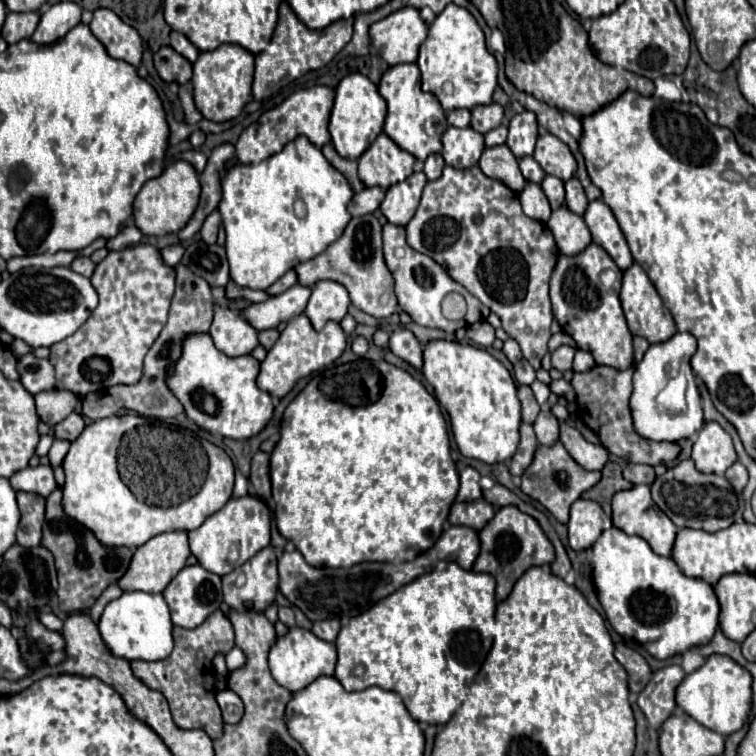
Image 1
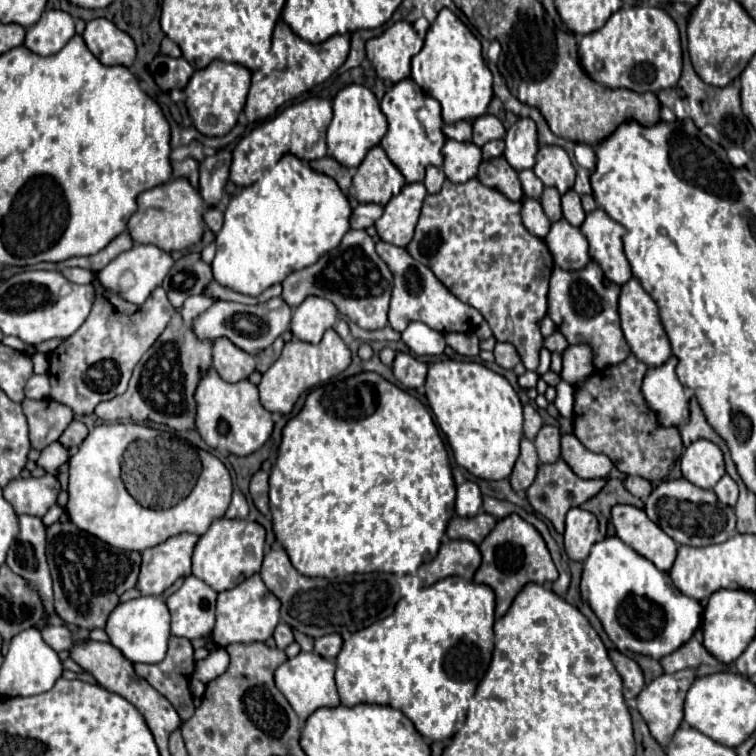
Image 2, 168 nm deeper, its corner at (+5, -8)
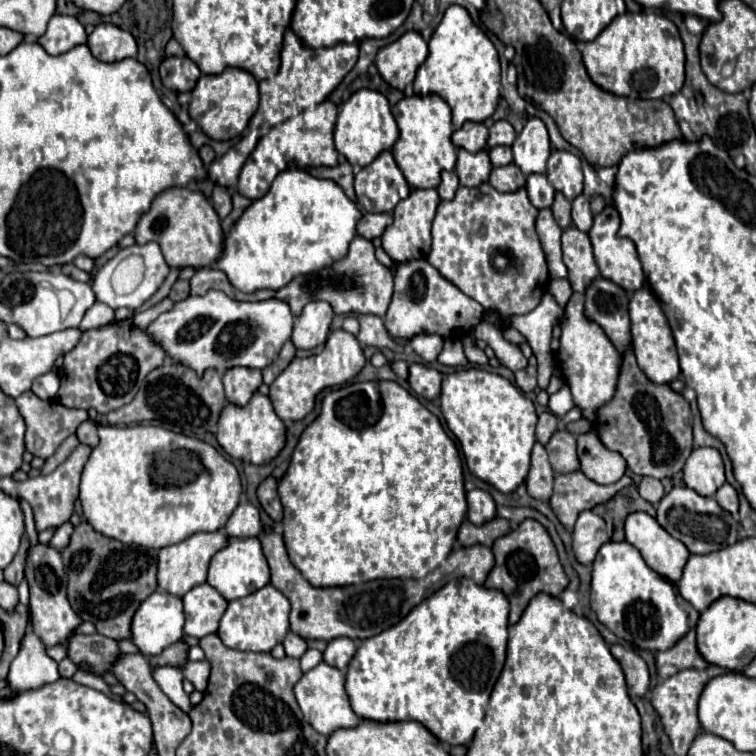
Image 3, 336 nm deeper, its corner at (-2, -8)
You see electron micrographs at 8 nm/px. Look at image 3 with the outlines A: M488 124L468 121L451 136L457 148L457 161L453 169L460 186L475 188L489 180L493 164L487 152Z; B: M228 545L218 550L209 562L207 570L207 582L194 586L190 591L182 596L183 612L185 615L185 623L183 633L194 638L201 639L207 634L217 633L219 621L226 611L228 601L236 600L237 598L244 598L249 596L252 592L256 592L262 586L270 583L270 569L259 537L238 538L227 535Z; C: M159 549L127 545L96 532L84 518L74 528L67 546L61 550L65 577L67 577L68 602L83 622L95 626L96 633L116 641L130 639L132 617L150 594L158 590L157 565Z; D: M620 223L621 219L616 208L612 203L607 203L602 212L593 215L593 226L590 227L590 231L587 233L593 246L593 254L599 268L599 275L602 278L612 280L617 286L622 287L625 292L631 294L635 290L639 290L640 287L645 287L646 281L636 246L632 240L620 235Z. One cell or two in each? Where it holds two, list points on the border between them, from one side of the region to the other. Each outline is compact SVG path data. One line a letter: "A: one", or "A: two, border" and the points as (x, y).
A: two, border (457, 149), (463, 148), (469, 151), (486, 149)
B: two, border (206, 583), (209, 583), (227, 601)
C: one
D: one

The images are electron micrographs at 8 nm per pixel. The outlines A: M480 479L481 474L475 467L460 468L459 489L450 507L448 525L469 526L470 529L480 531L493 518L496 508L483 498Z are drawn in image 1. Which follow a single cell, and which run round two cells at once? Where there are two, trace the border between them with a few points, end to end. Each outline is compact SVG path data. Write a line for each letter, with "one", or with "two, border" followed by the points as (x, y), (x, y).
A: two, border (482, 497), (472, 501), (455, 501)

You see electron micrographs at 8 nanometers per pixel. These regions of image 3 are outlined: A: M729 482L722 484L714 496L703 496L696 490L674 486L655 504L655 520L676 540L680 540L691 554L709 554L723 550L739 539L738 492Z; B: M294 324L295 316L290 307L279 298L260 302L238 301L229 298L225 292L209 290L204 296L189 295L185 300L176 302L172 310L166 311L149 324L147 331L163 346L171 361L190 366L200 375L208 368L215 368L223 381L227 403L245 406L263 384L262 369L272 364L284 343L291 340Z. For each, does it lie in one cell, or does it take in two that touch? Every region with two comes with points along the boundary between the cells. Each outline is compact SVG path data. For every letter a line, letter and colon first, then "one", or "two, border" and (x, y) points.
A: two, border (714, 496), (721, 506), (737, 518)
B: two, border (261, 371), (256, 367), (234, 365), (229, 367), (222, 374), (222, 377)

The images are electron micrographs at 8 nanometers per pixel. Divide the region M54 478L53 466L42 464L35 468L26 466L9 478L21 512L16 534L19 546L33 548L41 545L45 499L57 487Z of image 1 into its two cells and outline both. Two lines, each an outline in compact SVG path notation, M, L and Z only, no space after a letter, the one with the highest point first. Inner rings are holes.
M39 464L35 468L26 466L18 472L14 472L9 478L10 485L14 491L34 493L46 499L56 489L53 466Z
M15 491L21 520L16 539L19 546L33 548L41 545L46 500L34 493Z

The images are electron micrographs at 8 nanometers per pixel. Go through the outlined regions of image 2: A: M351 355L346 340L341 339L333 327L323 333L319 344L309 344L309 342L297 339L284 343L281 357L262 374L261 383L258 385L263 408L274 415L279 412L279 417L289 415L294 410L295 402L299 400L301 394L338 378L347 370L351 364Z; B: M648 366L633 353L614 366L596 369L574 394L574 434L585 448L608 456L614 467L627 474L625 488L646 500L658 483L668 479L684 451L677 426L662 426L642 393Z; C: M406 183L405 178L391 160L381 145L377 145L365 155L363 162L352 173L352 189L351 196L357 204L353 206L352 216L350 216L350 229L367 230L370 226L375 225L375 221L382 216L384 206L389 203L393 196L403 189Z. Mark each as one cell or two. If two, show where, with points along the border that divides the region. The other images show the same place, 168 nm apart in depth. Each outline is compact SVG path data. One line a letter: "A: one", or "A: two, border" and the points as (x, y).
A: one
B: two, border (627, 475), (640, 475), (654, 486)
C: two, border (357, 203), (376, 202), (383, 207)

